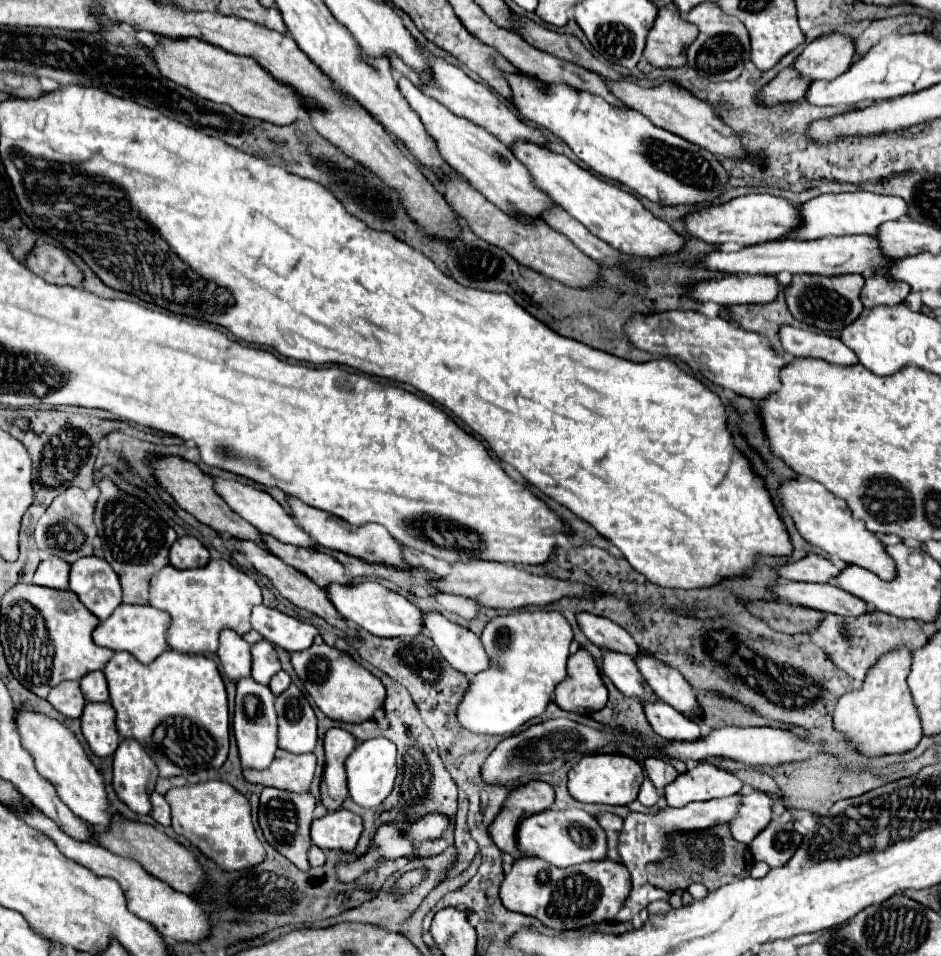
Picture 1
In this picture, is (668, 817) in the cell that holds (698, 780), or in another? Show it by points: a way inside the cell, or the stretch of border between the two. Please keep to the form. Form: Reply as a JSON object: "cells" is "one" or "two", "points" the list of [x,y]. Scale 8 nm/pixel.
{"cells":"two","points":[[668,805],[678,808],[693,802],[702,802],[712,800],[713,798],[724,798],[743,793]]}

